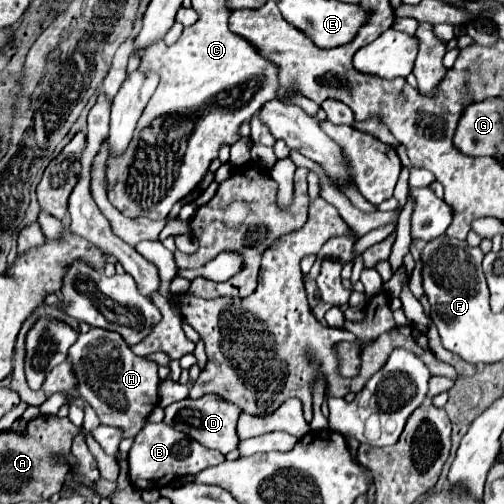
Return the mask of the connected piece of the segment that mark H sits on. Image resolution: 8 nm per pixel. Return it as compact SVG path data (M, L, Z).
M105 329L81 333L69 349L69 359L77 375L77 391L81 399L85 399L95 409L101 423L121 429L123 437L135 437L157 405L157 365L133 355L121 335Z

